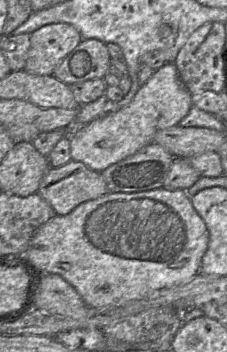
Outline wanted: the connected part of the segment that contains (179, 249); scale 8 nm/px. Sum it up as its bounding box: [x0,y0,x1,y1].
[27,187,209,308]

